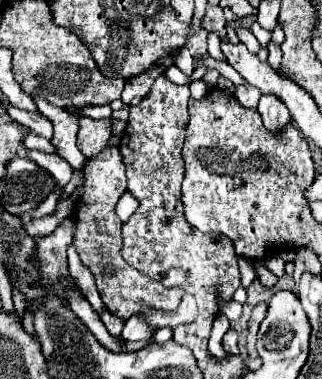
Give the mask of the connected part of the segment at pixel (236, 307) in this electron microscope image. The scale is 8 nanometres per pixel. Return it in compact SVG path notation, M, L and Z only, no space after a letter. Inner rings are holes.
M231 299L229 303L221 305L221 313L223 313L229 321L235 321L235 319L239 319L239 317L241 317L241 313L243 313L243 305Z

